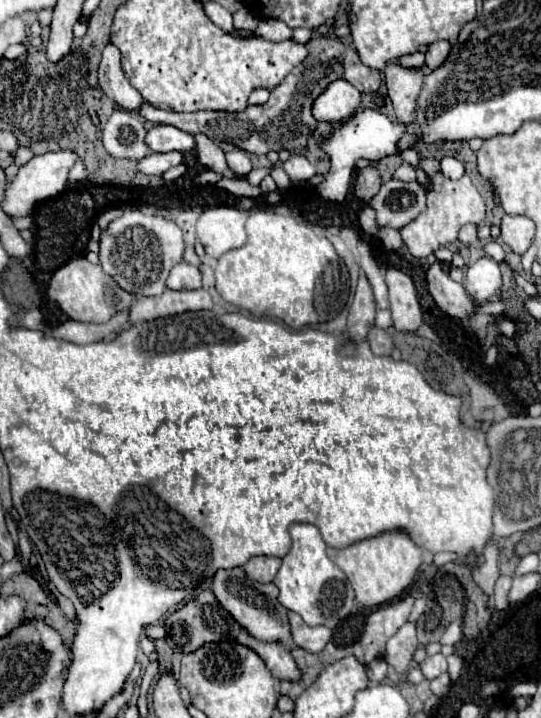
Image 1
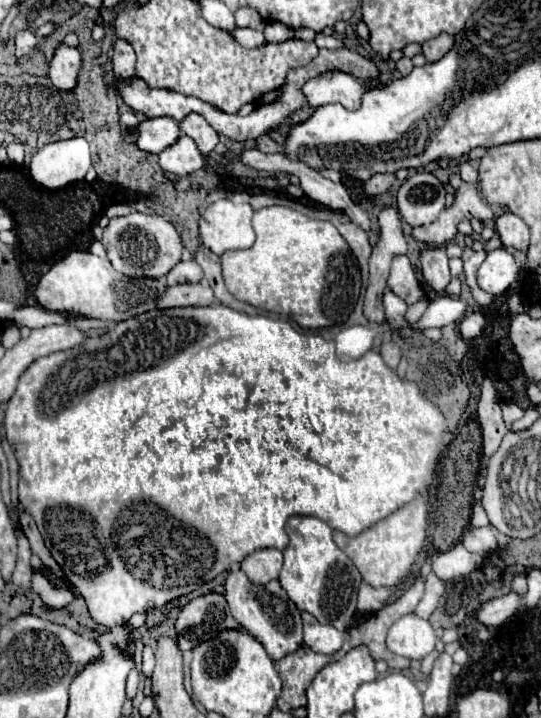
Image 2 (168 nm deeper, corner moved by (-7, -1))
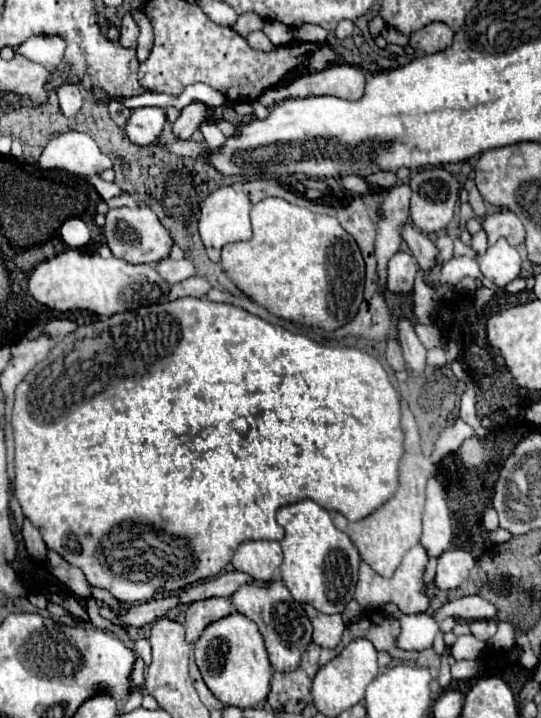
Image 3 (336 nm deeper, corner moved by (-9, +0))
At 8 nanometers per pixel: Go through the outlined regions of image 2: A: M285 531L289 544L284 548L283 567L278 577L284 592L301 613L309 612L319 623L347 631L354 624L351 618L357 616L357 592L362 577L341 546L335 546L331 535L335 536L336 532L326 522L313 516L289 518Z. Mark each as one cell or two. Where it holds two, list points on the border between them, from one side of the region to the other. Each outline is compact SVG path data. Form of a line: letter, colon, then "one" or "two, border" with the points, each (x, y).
A: one

